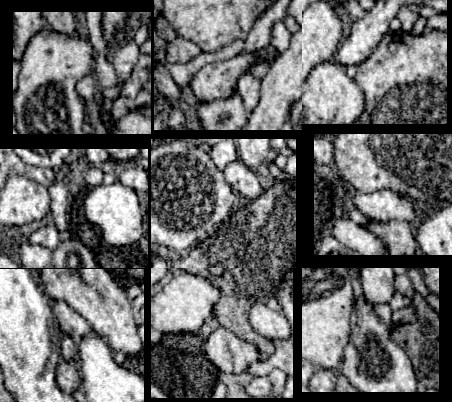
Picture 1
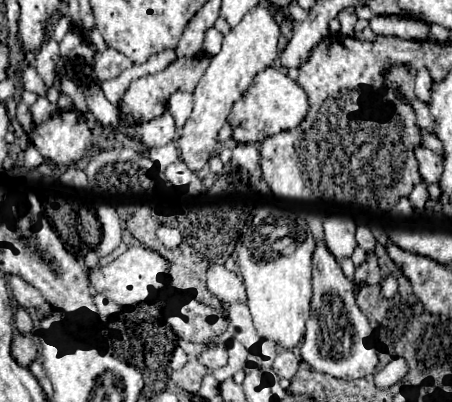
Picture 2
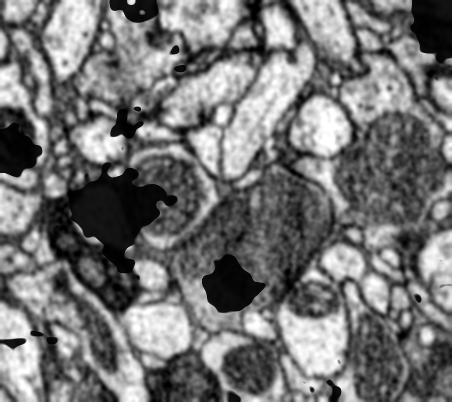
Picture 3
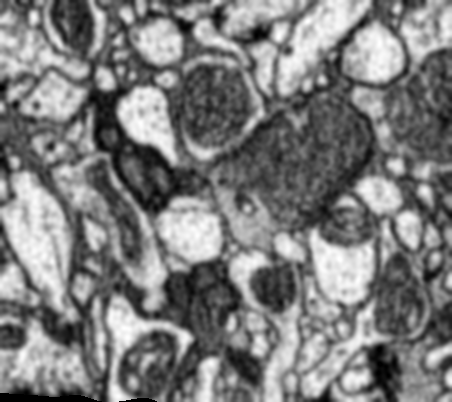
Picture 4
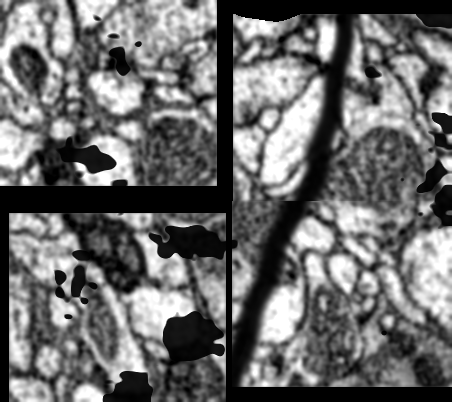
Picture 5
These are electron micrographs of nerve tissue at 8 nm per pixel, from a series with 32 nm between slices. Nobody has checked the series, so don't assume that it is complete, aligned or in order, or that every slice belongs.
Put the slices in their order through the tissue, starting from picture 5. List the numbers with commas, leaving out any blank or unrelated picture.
5, 3, 4, 2, 1

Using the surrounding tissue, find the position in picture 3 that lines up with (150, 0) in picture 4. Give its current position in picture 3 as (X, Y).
(88, 101)

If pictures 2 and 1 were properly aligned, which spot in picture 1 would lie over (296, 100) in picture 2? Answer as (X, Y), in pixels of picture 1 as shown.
(354, 99)

